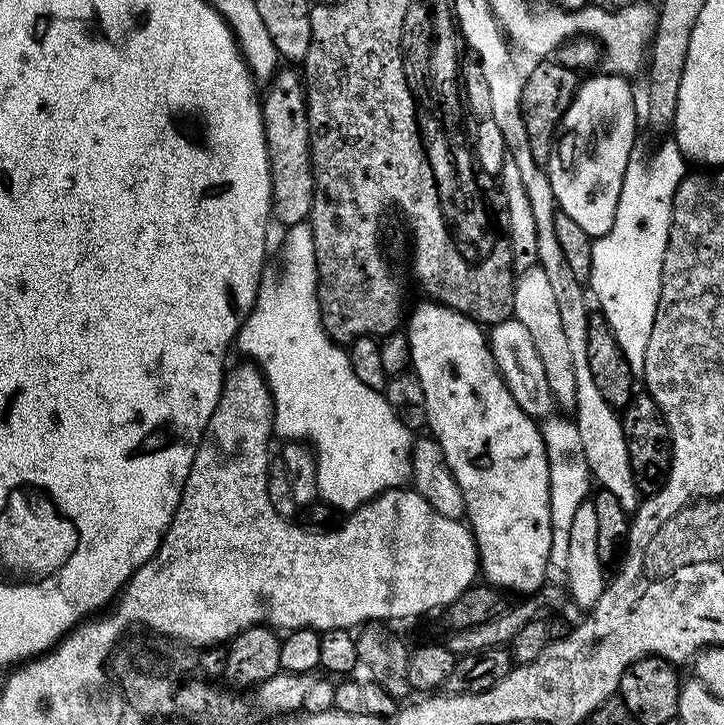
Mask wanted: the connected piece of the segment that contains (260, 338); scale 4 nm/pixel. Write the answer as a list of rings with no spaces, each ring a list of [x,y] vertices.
[[[307,223],[294,224],[287,229],[288,232],[284,236],[284,253],[281,254],[280,272],[281,276],[277,278],[273,284],[265,283],[261,287],[257,298],[256,307],[244,319],[244,325],[240,328],[239,334],[236,336],[234,344],[238,349],[241,348],[245,352],[247,359],[255,363],[256,367],[264,373],[264,378],[268,382],[268,389],[272,391],[272,427],[275,435],[281,436],[281,441],[307,441],[316,459],[317,468],[317,490],[319,499],[325,500],[332,508],[341,508],[341,513],[347,514],[356,508],[360,508],[366,501],[372,500],[380,495],[381,492],[390,490],[391,488],[405,487],[412,478],[412,445],[414,436],[410,429],[405,426],[401,420],[394,414],[394,410],[386,402],[383,392],[376,392],[370,386],[366,386],[358,378],[358,374],[354,374],[354,370],[350,366],[350,358],[347,351],[337,341],[328,337],[328,332],[324,328],[323,322],[320,320],[320,303],[318,302],[318,294],[316,293],[316,259],[314,258],[314,242],[312,241],[312,229]]]

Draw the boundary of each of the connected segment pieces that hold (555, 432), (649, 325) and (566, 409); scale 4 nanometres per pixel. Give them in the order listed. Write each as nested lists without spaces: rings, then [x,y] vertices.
[[[553,414],[540,424],[540,433],[544,435],[550,470],[552,545],[548,558],[553,569],[562,570],[566,566],[564,548],[570,542],[570,526],[574,522],[574,514],[578,511],[578,506],[582,506],[582,502],[589,499],[588,487],[593,487],[594,479],[587,466],[586,454],[582,450],[578,426],[571,419],[560,414]]]
[[[664,138],[660,145],[653,150],[652,153],[647,156],[640,148],[633,147],[628,153],[628,161],[626,162],[626,174],[624,175],[624,189],[622,194],[618,198],[618,210],[614,214],[614,226],[610,226],[610,230],[603,236],[597,236],[592,241],[591,246],[591,278],[588,286],[592,295],[596,295],[596,300],[600,303],[598,308],[599,315],[603,316],[604,321],[610,326],[610,330],[614,334],[614,338],[618,342],[618,346],[622,346],[622,354],[626,354],[626,362],[630,366],[630,370],[633,374],[643,373],[644,363],[646,362],[646,346],[650,343],[650,330],[654,330],[654,317],[652,317],[652,232],[655,229],[655,222],[658,220],[664,220],[664,216],[657,216],[655,210],[657,204],[660,204],[660,208],[668,207],[668,192],[664,192],[664,188],[660,188],[660,184],[664,184],[664,180],[660,180],[660,176],[685,176],[686,175],[686,161],[684,155],[680,153],[680,148],[676,144],[675,139]]]
[[[539,263],[518,273],[514,280],[513,317],[526,326],[534,347],[542,358],[542,367],[546,370],[546,382],[550,384],[550,394],[556,400],[556,408],[561,413],[572,414],[576,411],[574,361],[570,355],[570,346],[562,327],[562,318],[558,311],[558,298],[554,298],[549,278]]]

